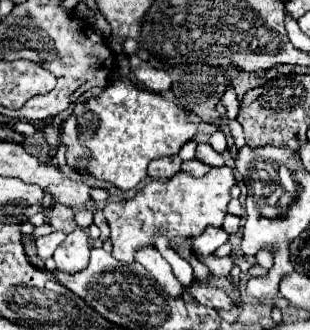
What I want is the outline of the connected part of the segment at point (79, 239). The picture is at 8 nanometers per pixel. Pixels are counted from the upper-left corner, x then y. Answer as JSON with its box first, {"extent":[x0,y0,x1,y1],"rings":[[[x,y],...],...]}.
{"extent":[52,228,90,274],"rings":[[[76,228],[56,248],[52,258],[56,262],[56,270],[66,272],[66,274],[74,274],[74,272],[88,266],[88,254],[90,254],[88,234],[82,228]]]}

